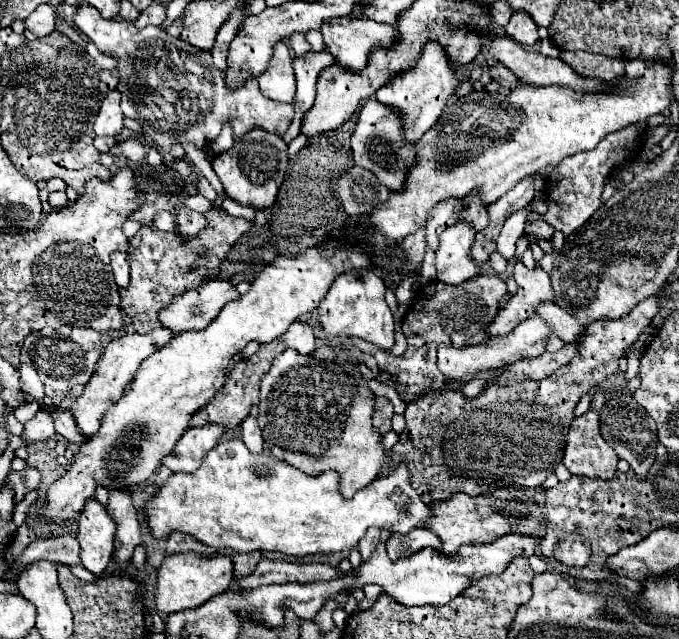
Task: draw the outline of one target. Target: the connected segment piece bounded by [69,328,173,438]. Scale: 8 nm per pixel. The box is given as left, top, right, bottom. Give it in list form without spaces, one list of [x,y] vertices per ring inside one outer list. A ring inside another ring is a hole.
[[[157,328],[149,334],[125,334],[123,338],[117,338],[117,340],[111,340],[101,356],[101,360],[97,362],[97,368],[91,376],[91,380],[85,384],[85,390],[83,394],[71,404],[69,412],[73,414],[75,418],[75,424],[79,426],[79,432],[81,436],[87,436],[91,438],[99,426],[101,426],[101,418],[103,414],[113,406],[113,402],[119,400],[119,396],[123,396],[123,390],[125,386],[133,380],[139,364],[149,358],[153,352],[157,352],[159,348],[163,348],[167,342],[173,340],[173,332],[167,330],[167,328]]]

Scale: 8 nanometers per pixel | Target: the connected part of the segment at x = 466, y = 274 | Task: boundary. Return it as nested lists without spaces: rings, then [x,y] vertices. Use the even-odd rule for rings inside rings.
[[[455,224],[441,234],[439,248],[435,252],[437,280],[445,284],[461,284],[479,274],[479,268],[469,256],[475,232],[469,224]]]

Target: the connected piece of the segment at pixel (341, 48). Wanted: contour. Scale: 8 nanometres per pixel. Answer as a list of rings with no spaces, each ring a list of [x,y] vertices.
[[[337,18],[327,20],[321,28],[325,38],[325,50],[333,52],[337,58],[337,64],[345,66],[347,70],[363,70],[367,66],[369,54],[377,48],[391,48],[395,42],[399,42],[399,32],[391,24],[379,24],[373,20],[351,20],[351,18]]]

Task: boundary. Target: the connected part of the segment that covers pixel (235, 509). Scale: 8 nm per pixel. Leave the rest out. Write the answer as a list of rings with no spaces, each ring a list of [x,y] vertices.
[[[223,440],[209,450],[193,474],[171,474],[157,488],[153,498],[143,504],[143,514],[151,536],[155,538],[167,538],[171,532],[183,532],[215,550],[233,550],[239,554],[261,550],[281,552],[287,556],[307,556],[355,548],[369,526],[389,528],[393,534],[407,534],[411,528],[423,526],[423,522],[431,516],[431,508],[421,502],[419,494],[409,484],[409,470],[405,464],[401,464],[391,476],[373,480],[373,484],[357,492],[353,500],[345,500],[339,492],[337,472],[309,476],[271,454],[249,452],[243,440]]]

